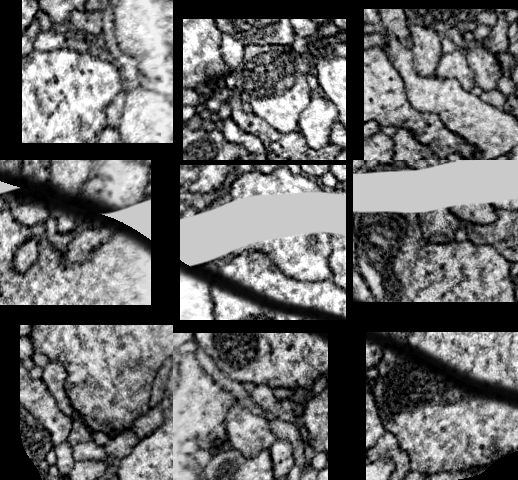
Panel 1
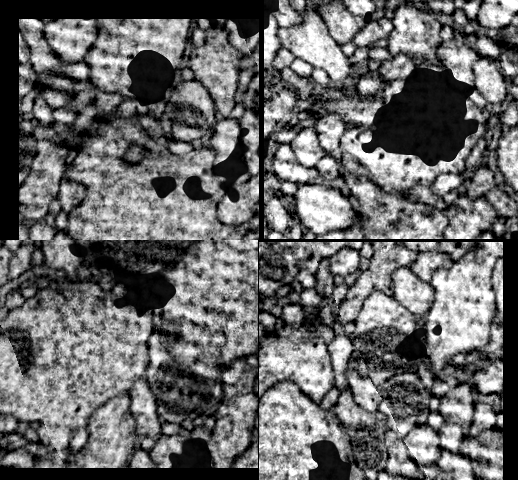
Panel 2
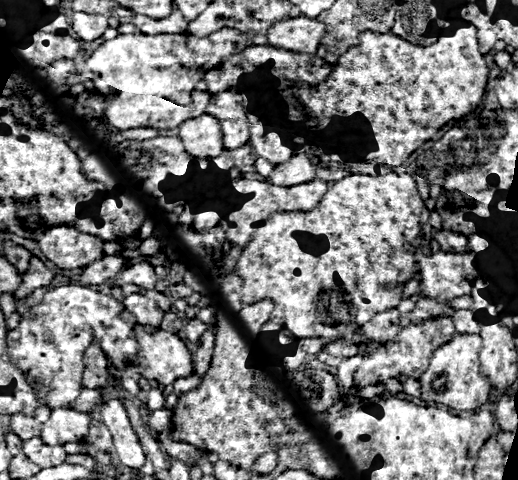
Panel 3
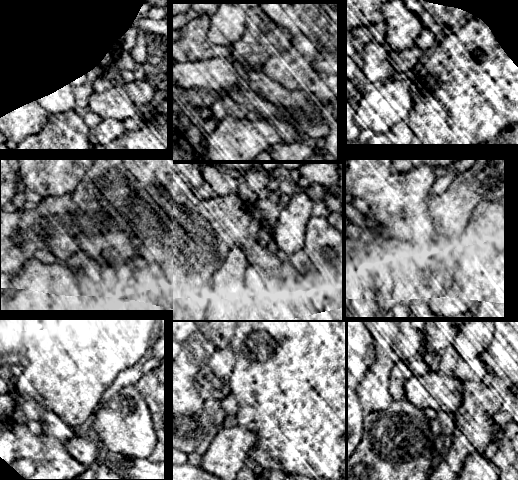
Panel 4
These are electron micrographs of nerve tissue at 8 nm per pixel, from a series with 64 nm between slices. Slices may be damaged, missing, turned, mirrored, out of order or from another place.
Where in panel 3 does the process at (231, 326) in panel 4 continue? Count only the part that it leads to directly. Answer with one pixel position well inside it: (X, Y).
(334, 354)

